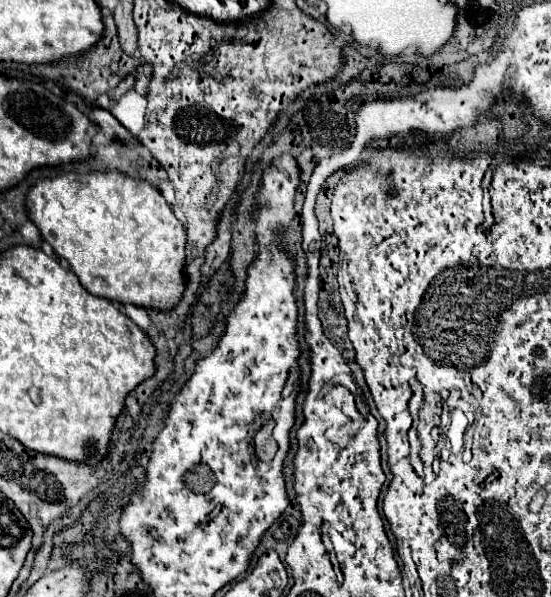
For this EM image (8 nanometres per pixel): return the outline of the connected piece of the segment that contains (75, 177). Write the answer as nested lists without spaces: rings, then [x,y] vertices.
[[[112,170],[94,174],[60,172],[52,180],[40,180],[30,190],[28,210],[42,238],[60,258],[68,260],[70,270],[90,294],[110,302],[134,304],[160,312],[176,308],[182,300],[186,292],[186,280],[182,276],[186,264],[186,230],[154,186]]]

